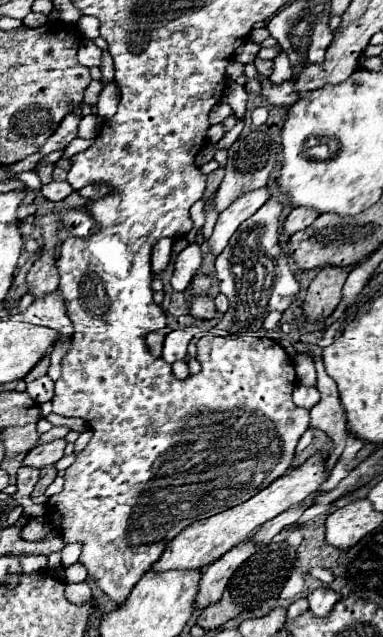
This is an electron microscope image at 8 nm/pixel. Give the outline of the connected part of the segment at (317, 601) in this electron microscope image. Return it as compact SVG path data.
M318 588L314 592L308 594L308 604L310 604L310 612L316 618L324 618L328 616L328 612L332 610L332 606L338 602L340 596L334 594L334 590L330 588Z

